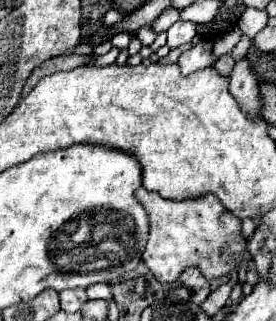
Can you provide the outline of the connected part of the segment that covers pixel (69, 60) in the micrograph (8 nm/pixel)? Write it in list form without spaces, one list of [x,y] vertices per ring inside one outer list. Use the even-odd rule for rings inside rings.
[[[58,55],[58,57],[54,57],[54,59],[44,61],[44,63],[42,63],[40,67],[36,67],[36,69],[32,71],[32,75],[28,77],[28,81],[26,81],[26,85],[24,85],[24,91],[22,91],[22,97],[26,97],[42,77],[52,75],[52,73],[56,73],[56,71],[76,69],[76,67],[80,67],[80,65],[86,65],[90,59],[92,59],[90,55]]]

